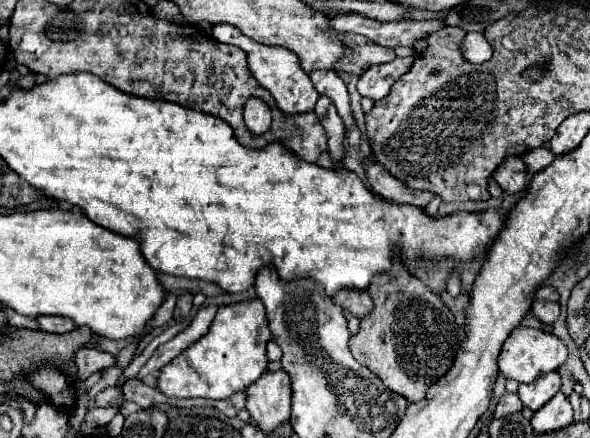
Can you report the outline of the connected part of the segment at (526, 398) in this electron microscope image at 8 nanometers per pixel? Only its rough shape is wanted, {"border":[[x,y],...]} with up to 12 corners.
{"border":[[557,371],[519,385],[519,399],[531,411],[541,409],[561,389]]}

